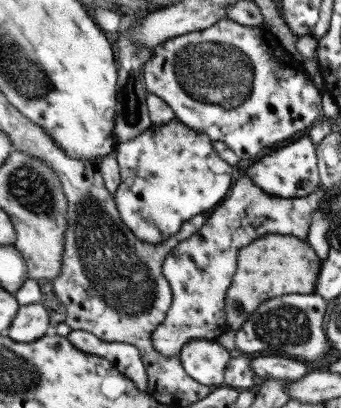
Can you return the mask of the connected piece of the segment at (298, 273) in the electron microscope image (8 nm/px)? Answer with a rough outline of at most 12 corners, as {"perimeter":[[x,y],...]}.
{"perimeter":[[295,235],[243,247],[225,297],[237,332],[266,300],[315,294],[321,259]]}

